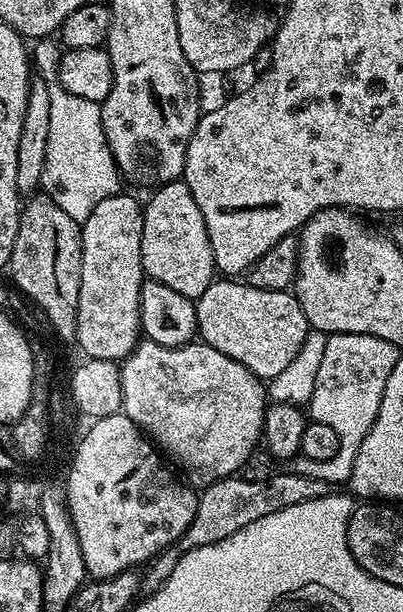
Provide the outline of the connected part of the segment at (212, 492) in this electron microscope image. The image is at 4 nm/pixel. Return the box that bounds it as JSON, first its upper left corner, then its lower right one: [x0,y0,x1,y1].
[178,470,344,553]

